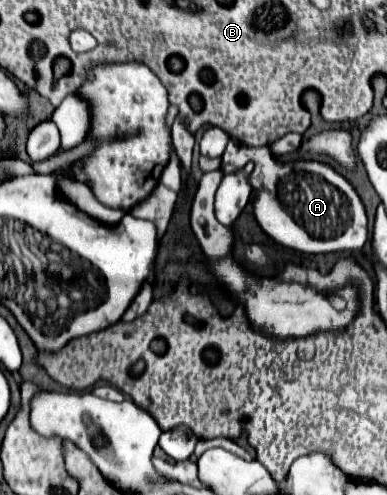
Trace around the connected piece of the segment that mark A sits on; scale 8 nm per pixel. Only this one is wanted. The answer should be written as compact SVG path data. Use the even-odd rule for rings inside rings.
M229 140L223 156L223 174L239 172L249 160L255 168L249 174L253 188L253 216L261 230L277 244L303 252L303 254L327 254L343 250L361 250L367 242L369 226L365 206L351 186L333 166L317 160L273 160L269 148L255 148Z

